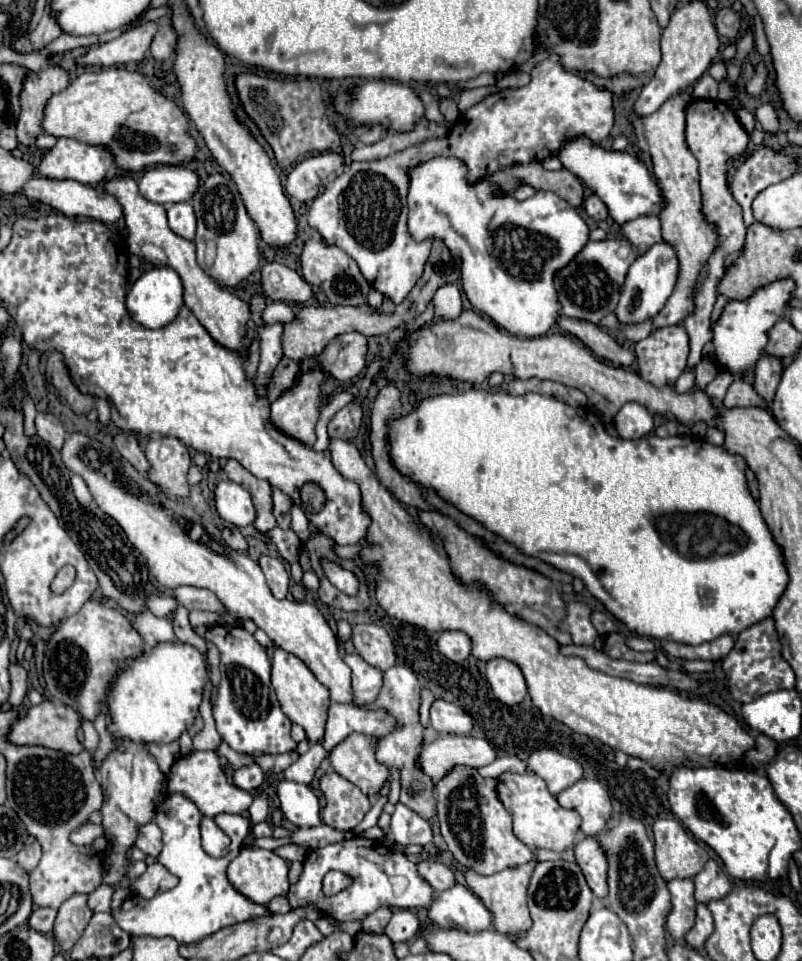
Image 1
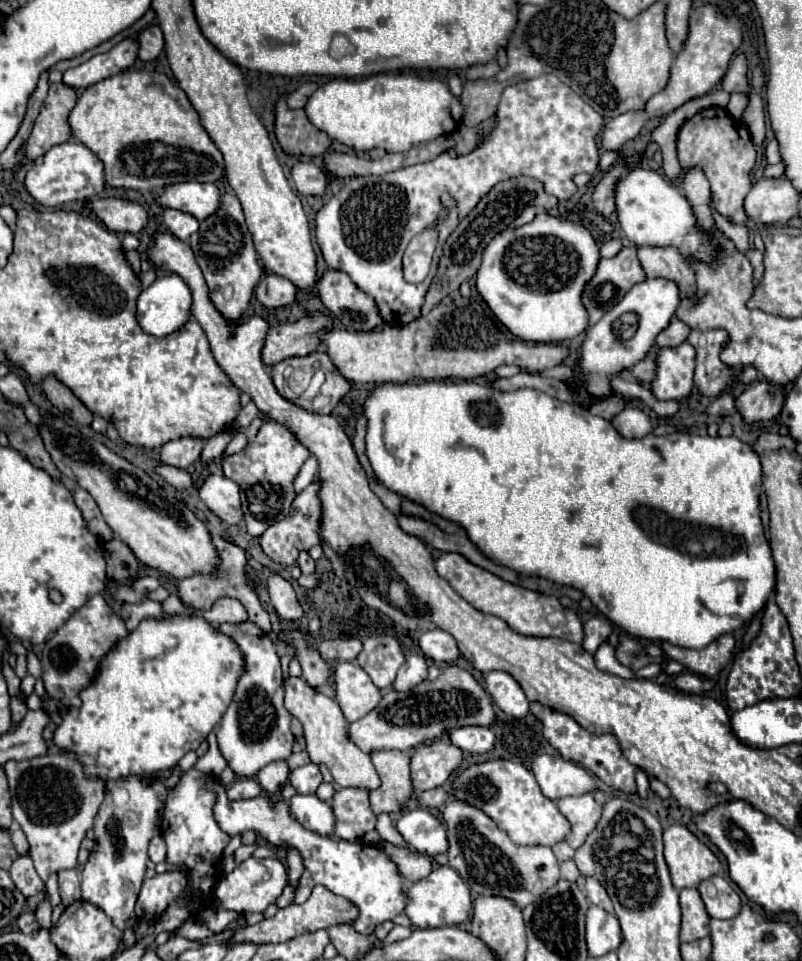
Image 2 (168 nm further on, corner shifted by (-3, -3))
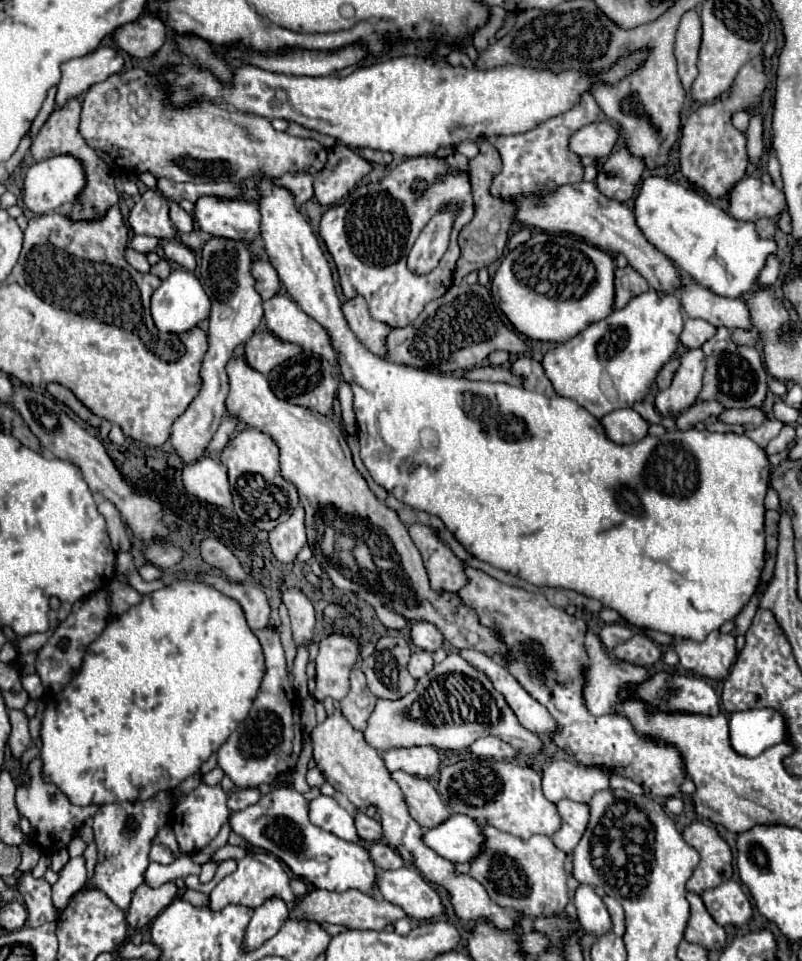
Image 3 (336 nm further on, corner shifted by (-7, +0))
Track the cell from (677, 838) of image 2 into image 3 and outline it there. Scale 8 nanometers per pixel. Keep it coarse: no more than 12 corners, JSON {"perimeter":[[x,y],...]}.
{"perimeter":[[694,821],[682,837],[700,853],[686,883],[702,893],[732,877],[732,851]]}

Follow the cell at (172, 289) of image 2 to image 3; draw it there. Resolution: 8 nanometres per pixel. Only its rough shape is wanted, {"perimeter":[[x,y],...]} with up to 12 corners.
{"perimeter":[[172,271],[152,293],[162,333],[204,321],[210,299],[190,271]]}

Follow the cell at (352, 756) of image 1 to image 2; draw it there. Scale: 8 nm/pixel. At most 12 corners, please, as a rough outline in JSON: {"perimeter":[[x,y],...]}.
{"perimeter":[[372,752],[382,780],[372,812],[400,812],[414,786],[410,754]]}

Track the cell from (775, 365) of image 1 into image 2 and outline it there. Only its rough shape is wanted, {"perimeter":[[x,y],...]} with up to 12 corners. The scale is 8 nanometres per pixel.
{"perimeter":[[760,380],[736,396],[748,424],[774,420],[782,392]]}

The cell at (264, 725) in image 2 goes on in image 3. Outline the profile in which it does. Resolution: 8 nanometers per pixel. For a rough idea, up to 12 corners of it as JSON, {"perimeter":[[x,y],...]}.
{"perimeter":[[274,627],[266,657],[248,717],[218,749],[236,787],[296,767],[300,699]]}

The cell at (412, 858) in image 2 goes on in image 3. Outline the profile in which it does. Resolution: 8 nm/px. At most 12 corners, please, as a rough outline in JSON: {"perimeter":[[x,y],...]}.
{"perimeter":[[386,841],[368,845],[384,871],[404,867],[402,855]]}

